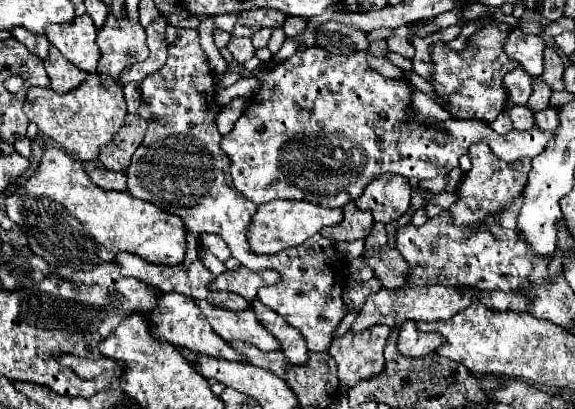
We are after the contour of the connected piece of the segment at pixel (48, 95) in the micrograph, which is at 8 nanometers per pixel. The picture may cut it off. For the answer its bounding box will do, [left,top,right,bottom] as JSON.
[24,73,126,161]

